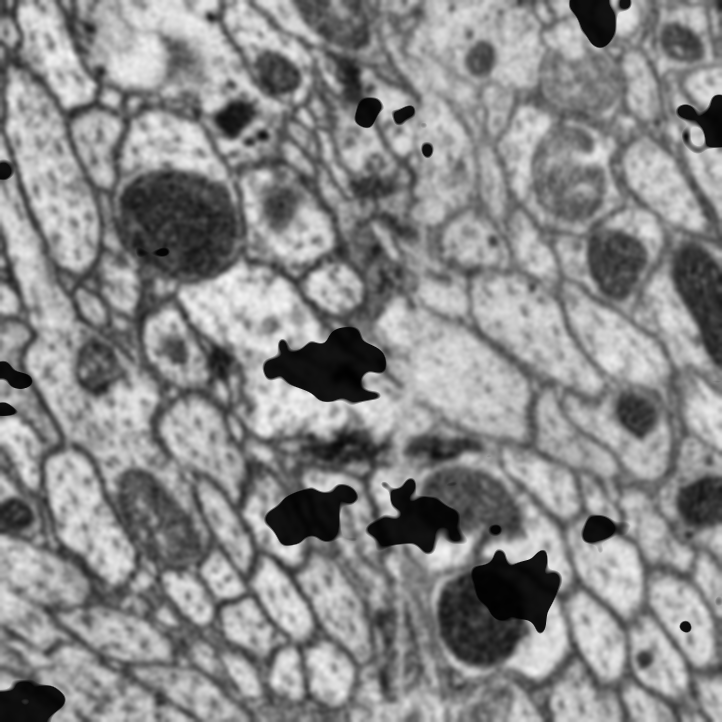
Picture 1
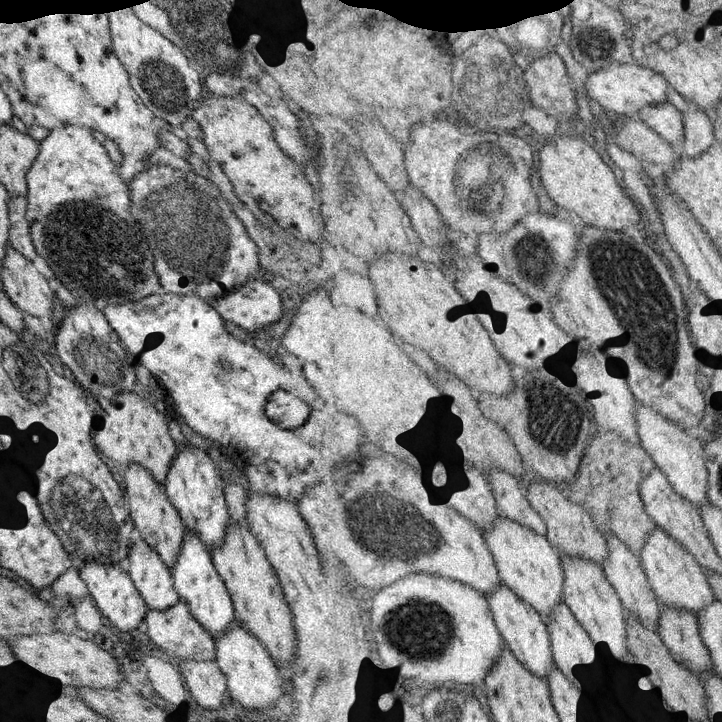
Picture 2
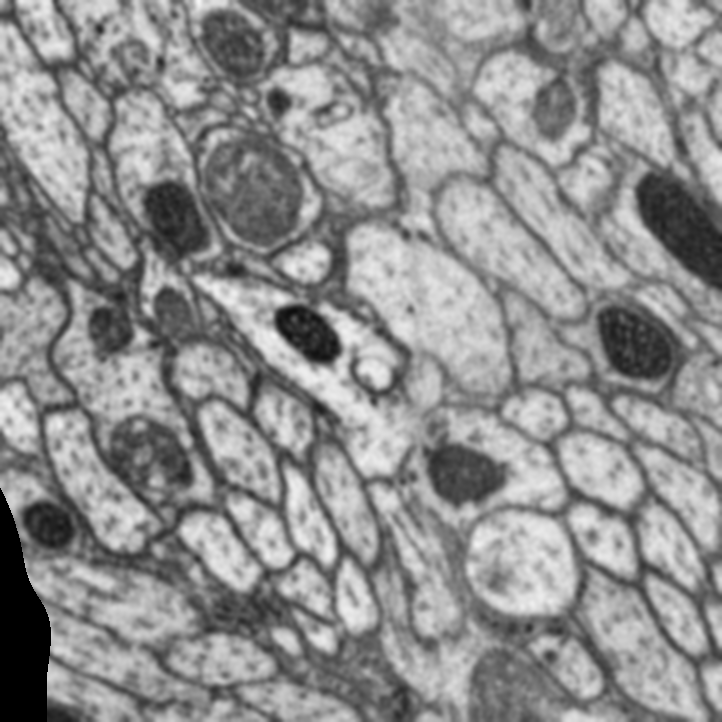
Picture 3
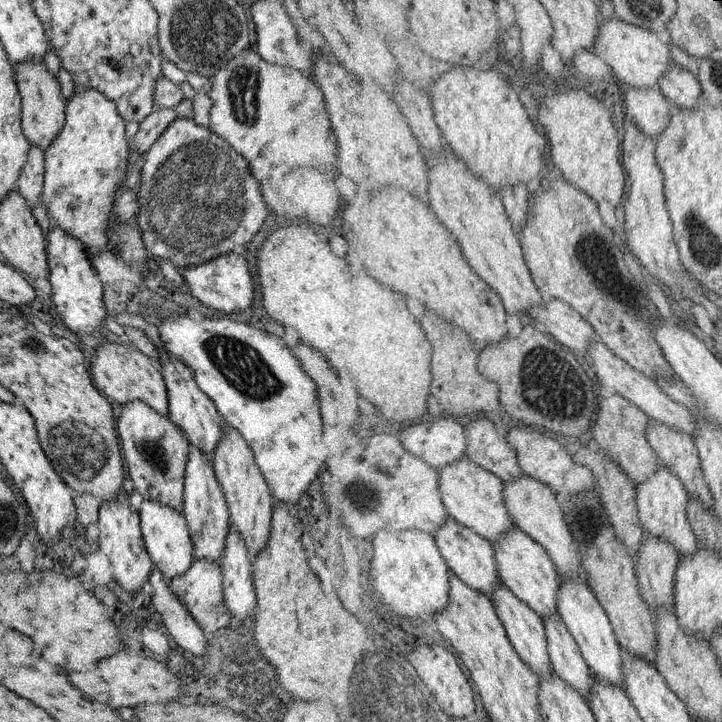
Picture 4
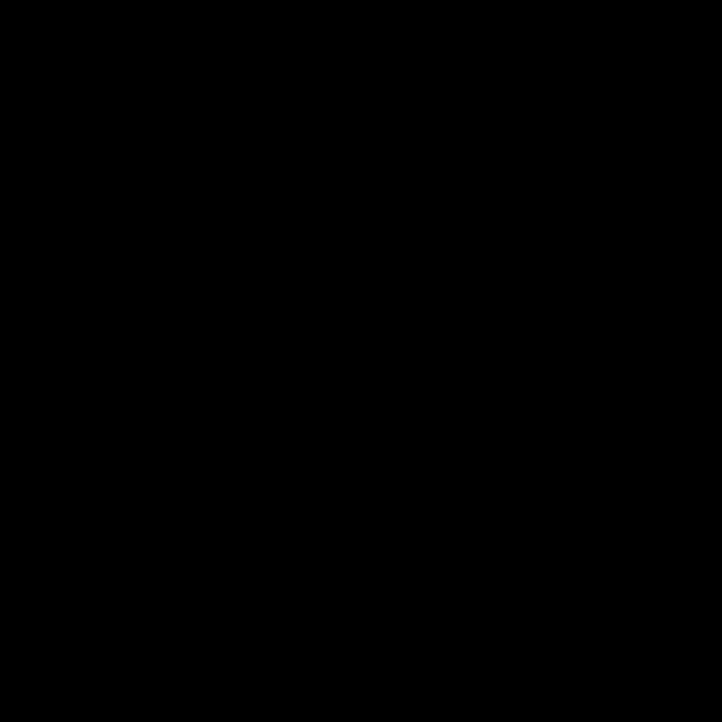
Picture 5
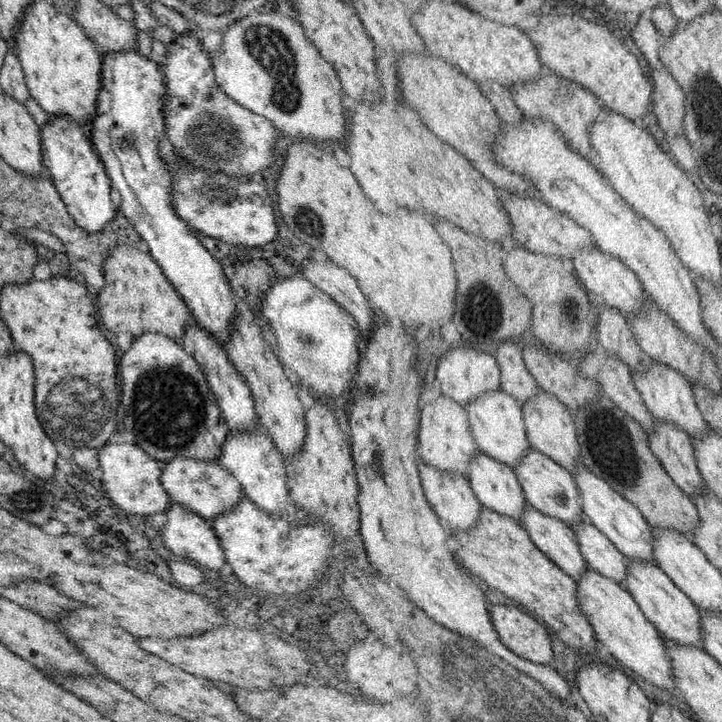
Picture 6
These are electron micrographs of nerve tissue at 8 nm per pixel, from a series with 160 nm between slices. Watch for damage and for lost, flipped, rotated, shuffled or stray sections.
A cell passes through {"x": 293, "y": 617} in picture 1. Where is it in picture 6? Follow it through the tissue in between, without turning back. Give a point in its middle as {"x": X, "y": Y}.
{"x": 232, "y": 394}

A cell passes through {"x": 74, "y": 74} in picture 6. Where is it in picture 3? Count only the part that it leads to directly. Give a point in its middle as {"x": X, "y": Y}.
{"x": 155, "y": 179}

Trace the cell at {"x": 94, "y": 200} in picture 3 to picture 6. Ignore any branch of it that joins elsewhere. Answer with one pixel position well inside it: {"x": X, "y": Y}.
{"x": 7, "y": 124}

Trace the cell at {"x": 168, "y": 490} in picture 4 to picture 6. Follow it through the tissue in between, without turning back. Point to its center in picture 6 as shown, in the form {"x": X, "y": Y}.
{"x": 167, "y": 402}

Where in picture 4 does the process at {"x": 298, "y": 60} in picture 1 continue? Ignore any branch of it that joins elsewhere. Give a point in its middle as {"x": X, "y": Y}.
{"x": 200, "y": 27}

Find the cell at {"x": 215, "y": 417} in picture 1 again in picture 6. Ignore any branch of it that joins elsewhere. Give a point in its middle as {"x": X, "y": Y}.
{"x": 134, "y": 296}

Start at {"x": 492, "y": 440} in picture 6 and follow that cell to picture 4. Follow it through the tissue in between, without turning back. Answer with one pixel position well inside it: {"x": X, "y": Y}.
{"x": 473, "y": 495}

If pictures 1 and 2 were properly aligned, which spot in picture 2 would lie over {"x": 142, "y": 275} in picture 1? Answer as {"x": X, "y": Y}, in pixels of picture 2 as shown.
{"x": 66, "y": 300}

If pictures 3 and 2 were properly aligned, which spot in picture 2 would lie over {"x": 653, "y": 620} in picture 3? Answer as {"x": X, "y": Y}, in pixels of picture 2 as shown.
{"x": 540, "y": 686}

